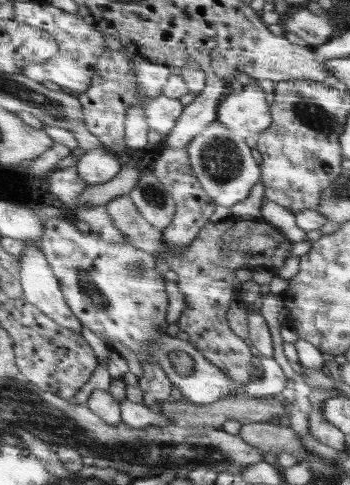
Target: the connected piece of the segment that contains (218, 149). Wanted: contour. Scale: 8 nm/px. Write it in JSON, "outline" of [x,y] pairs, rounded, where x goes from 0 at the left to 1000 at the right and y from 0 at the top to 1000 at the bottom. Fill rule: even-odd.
{"outline":[[[620,247],[586,260],[569,278],[557,278],[531,307],[537,332],[563,371],[617,421],[663,427],[700,412],[717,388],[743,373],[743,342],[723,328],[717,307],[697,285],[674,280]]]}

